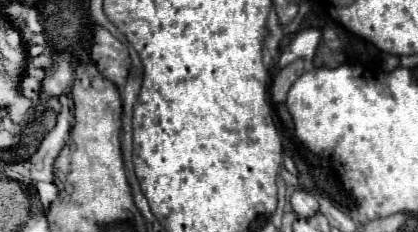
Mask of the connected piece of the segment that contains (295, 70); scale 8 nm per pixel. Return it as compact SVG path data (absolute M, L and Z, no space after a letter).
M298 59L298 61L292 61L290 65L286 65L284 69L280 69L272 81L272 87L270 87L270 97L274 103L282 103L286 101L286 93L290 89L290 85L304 73L304 61Z

